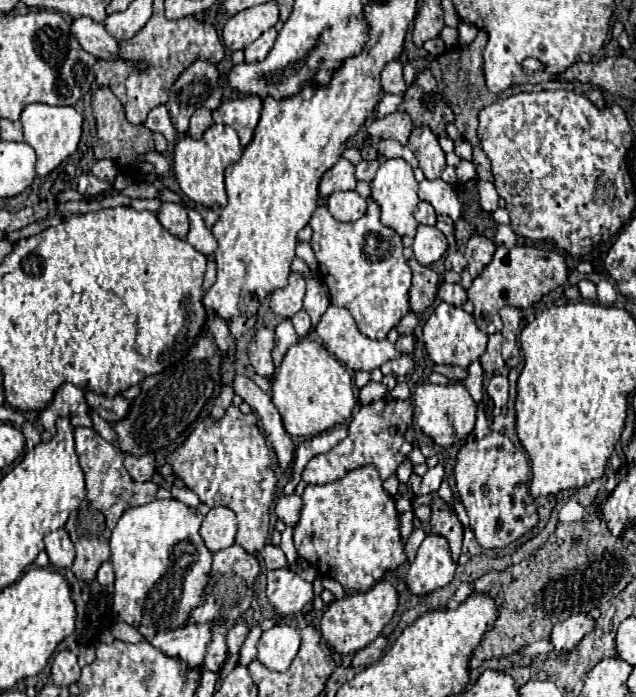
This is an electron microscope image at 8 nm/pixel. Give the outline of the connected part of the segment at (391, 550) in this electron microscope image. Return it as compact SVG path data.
M372 464L348 472L344 478L324 486L306 486L302 500L304 506L294 528L294 546L298 556L320 570L322 576L340 582L346 594L370 590L378 580L382 580L386 572L396 570L406 562L404 542L400 538L400 514L394 506L394 498L382 488L382 478Z

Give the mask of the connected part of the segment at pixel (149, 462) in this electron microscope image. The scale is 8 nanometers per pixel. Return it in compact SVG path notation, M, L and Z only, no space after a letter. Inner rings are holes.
M146 454L142 458L134 458L134 456L126 456L124 458L124 466L128 470L128 474L132 476L134 482L146 482L152 480L156 466L154 466L154 456Z

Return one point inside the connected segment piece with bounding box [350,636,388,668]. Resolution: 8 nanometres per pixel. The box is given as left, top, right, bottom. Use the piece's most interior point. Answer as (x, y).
(369, 655)

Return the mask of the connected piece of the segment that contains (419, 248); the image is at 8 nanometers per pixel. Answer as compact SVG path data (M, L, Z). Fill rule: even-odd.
M418 226L412 250L414 250L414 258L420 264L430 266L438 262L444 256L446 248L448 248L446 236L436 226Z

